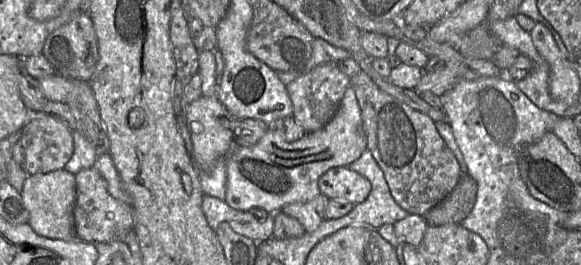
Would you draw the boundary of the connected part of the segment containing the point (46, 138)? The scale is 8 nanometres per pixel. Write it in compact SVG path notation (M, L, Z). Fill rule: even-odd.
M46 113L31 114L19 141L24 150L22 166L29 175L65 169L74 151L73 132Z

